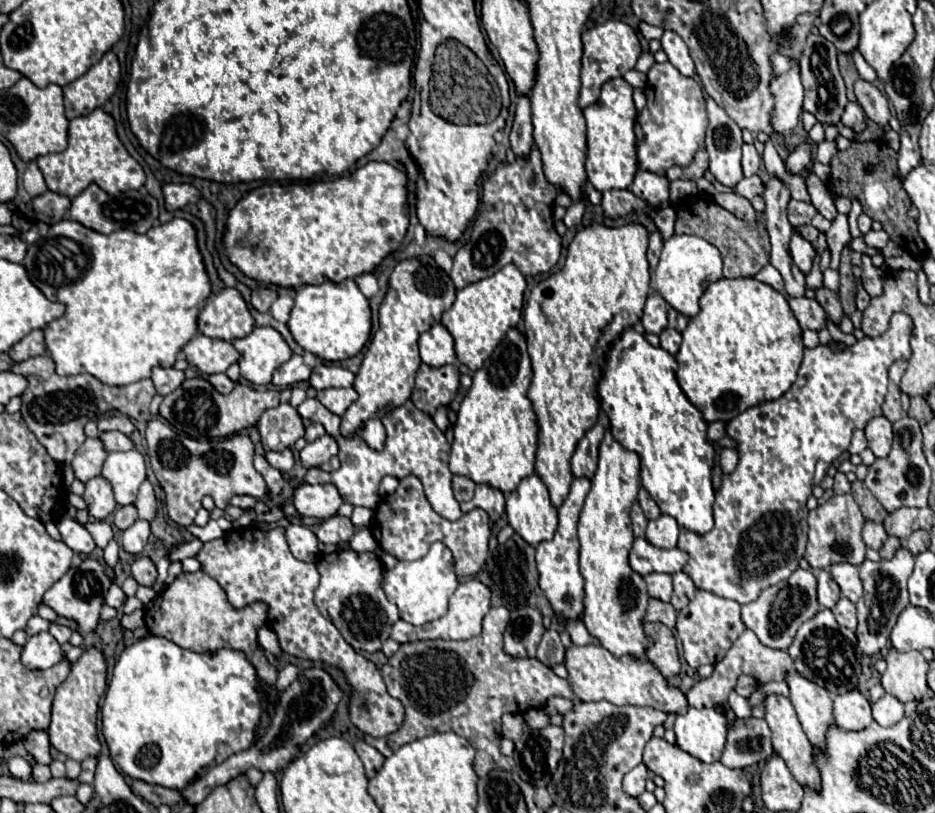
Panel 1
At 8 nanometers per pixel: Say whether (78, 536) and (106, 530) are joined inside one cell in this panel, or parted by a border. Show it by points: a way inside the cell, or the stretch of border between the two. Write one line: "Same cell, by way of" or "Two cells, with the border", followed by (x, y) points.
Two cells, with the border (85, 525), (86, 529), (92, 534), (92, 537), (94, 538), (94, 541), (96, 542), (97, 546)

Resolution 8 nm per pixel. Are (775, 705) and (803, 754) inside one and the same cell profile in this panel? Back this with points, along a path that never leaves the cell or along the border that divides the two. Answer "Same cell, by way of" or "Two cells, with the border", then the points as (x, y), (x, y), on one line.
Same cell, by way of (795, 728)

